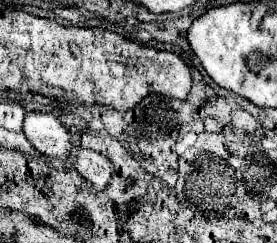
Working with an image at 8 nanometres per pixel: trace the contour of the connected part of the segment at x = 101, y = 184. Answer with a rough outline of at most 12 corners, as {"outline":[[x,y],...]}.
{"outline":[[76,149],[78,173],[104,189],[110,161],[96,151]]}

